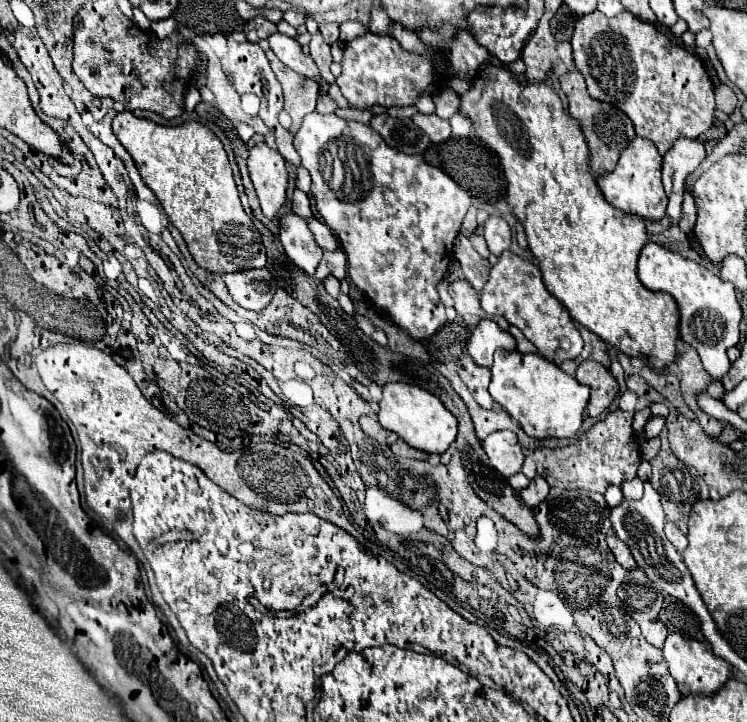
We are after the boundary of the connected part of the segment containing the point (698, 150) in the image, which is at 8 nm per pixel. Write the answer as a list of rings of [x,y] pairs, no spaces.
[[[678,139],[674,147],[664,155],[662,163],[662,181],[668,195],[666,217],[672,225],[678,225],[682,219],[682,195],[686,177],[704,161],[706,149],[698,139]]]

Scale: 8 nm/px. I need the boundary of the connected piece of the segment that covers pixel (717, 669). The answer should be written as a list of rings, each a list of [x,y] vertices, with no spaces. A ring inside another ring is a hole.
[[[672,633],[666,637],[662,653],[668,663],[668,671],[676,679],[682,695],[712,695],[712,691],[724,685],[726,679],[730,677],[730,663],[714,655],[712,647],[708,647],[706,641],[696,641],[696,639],[688,639],[684,635]]]

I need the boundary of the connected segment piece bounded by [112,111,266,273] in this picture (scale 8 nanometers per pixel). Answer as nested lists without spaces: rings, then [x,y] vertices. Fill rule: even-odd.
[[[122,111],[114,117],[112,129],[132,155],[144,183],[154,191],[168,221],[182,233],[188,251],[202,269],[232,273],[266,265],[260,233],[240,203],[228,155],[220,139],[208,127],[196,121],[167,127]]]

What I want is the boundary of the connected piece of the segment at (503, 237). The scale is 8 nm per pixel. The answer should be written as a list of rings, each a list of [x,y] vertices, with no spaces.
[[[488,217],[486,225],[484,225],[484,239],[488,243],[490,253],[500,255],[502,251],[506,251],[510,247],[510,241],[512,241],[508,223],[502,217]]]

